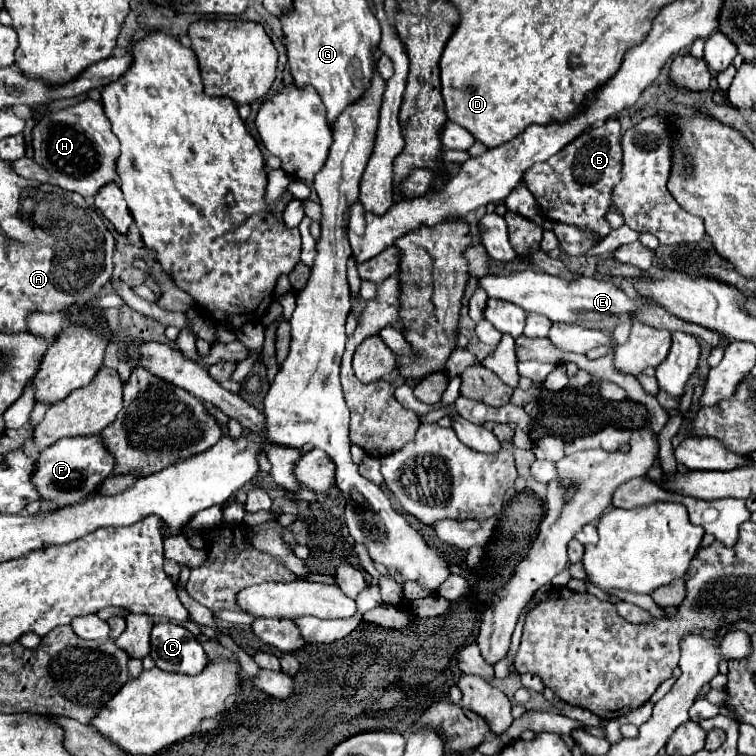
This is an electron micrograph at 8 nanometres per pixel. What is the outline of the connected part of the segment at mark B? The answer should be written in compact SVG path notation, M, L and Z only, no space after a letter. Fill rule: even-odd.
M608 119L590 131L584 131L574 143L566 145L560 153L548 161L534 163L524 175L522 183L530 189L538 201L540 213L548 221L566 223L580 231L590 231L602 241L610 231L606 213L612 205L612 189L622 179L622 147L620 147L620 123L618 119Z

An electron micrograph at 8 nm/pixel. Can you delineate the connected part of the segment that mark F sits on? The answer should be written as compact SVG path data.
M100 435L60 439L58 443L40 451L30 481L36 487L42 501L64 507L80 503L90 493L98 491L98 487L112 473L112 469L114 469L114 457L104 449Z

